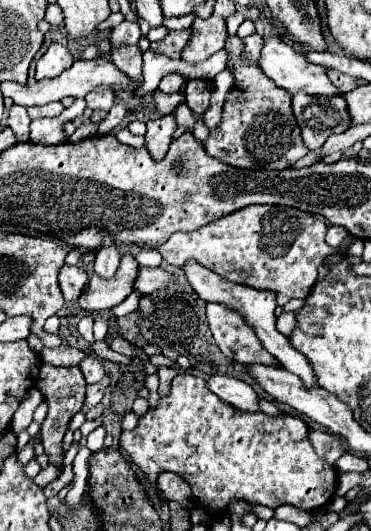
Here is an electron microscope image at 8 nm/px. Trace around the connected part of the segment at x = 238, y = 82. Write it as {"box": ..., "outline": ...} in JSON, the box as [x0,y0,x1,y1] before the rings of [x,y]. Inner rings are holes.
{"box":[203,34,309,170],"outline":[[[229,34],[225,50],[229,54],[227,68],[233,70],[233,86],[241,94],[227,94],[223,104],[221,122],[209,130],[203,144],[205,152],[229,166],[249,170],[285,170],[303,158],[309,148],[301,140],[301,130],[291,110],[291,94],[275,88],[275,84],[261,72],[255,62],[241,60],[243,40],[237,34]]]}

